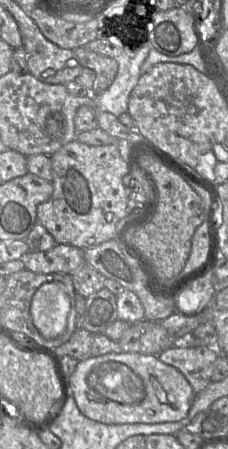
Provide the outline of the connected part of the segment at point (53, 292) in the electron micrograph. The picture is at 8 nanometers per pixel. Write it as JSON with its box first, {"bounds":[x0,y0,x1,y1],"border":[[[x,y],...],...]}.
{"bounds":[30,282,71,340],"border":[[[61,282],[43,283],[34,293],[30,312],[35,327],[46,340],[58,338],[67,325],[71,299]]]}

